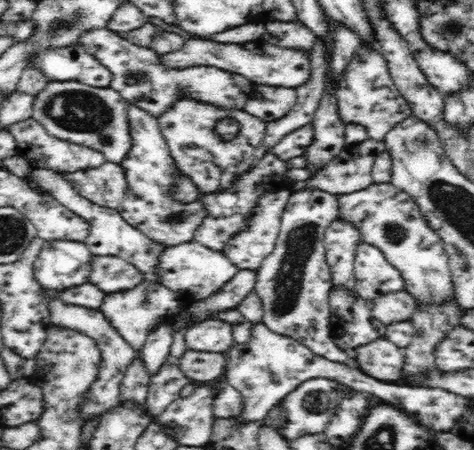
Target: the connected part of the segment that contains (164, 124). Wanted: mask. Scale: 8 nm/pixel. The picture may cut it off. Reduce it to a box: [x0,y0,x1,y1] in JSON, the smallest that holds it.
[158,98,268,194]

